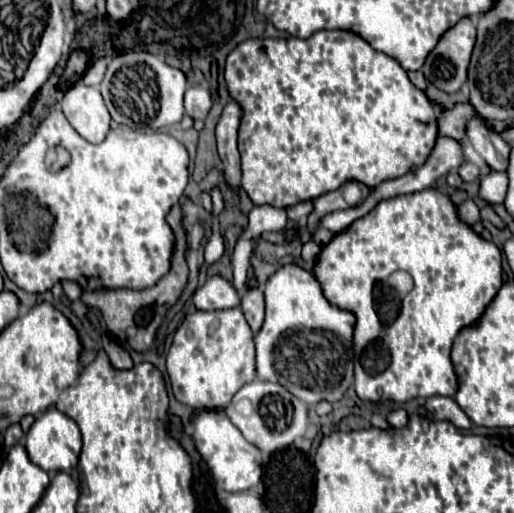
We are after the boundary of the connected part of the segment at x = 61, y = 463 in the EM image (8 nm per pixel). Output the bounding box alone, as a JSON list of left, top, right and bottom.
[27,407,81,475]

